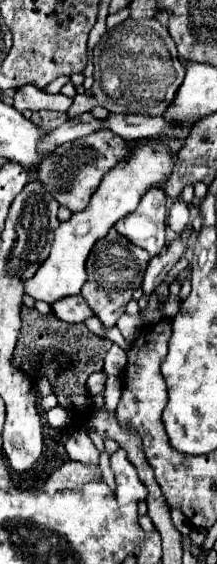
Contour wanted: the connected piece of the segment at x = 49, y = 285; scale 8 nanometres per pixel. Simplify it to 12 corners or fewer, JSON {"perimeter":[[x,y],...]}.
{"perimeter":[[138,143],[60,223],[26,293],[46,303],[78,295],[86,259],[134,211],[166,181],[176,157]]}

